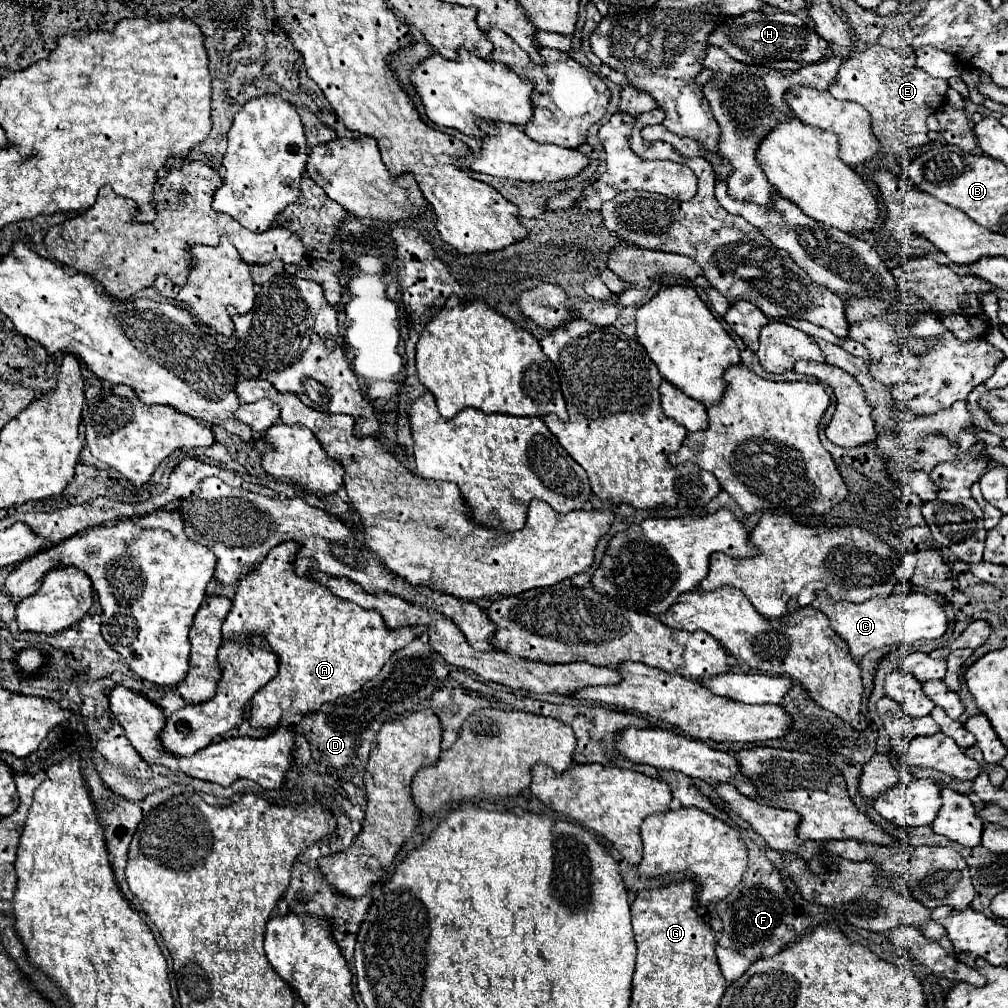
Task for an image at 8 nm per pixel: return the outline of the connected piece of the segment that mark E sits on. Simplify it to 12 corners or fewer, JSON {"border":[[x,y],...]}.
{"border":[[870,45],[828,91],[860,103],[880,151],[928,143],[948,83]]}

